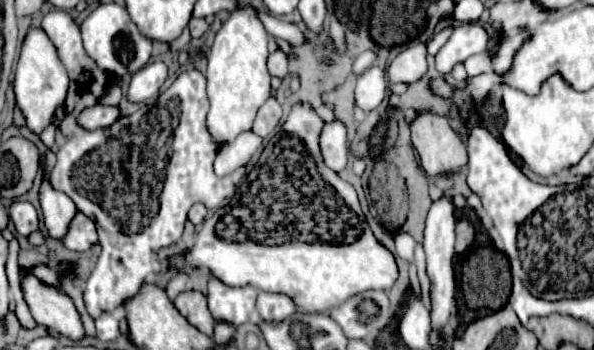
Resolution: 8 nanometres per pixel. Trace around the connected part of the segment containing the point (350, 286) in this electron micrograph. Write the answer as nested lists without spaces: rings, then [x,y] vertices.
[[[216,216],[204,220],[204,224],[198,228],[196,242],[194,242],[188,250],[184,250],[184,252],[180,252],[180,254],[168,258],[168,266],[170,266],[170,268],[176,268],[178,272],[186,272],[188,268],[206,268],[214,278],[222,280],[222,282],[228,284],[228,286],[254,286],[254,288],[264,290],[264,292],[286,294],[288,298],[294,300],[294,304],[296,304],[302,312],[326,312],[326,310],[330,310],[330,308],[342,304],[346,298],[350,298],[350,296],[354,296],[354,294],[358,294],[358,292],[362,292],[362,290],[368,290],[368,288],[370,288],[370,290],[386,290],[386,288],[390,288],[390,286],[396,282],[396,278],[398,278],[398,268],[396,268],[394,256],[392,256],[376,238],[374,238],[374,234],[370,232],[368,224],[364,224],[362,234],[360,234],[352,244],[304,244],[304,242],[290,242],[290,244],[280,244],[280,246],[264,246],[264,244],[256,244],[256,242],[252,242],[252,240],[248,240],[248,242],[228,242],[228,240],[220,238],[220,236],[216,234]]]

